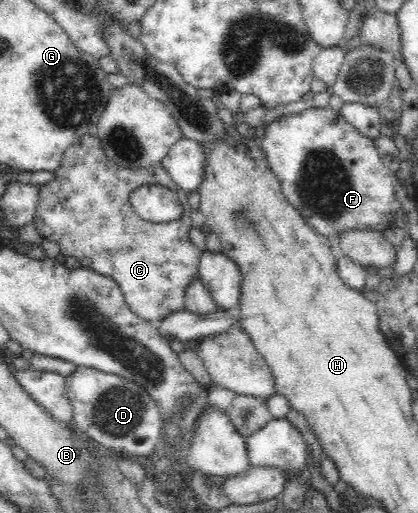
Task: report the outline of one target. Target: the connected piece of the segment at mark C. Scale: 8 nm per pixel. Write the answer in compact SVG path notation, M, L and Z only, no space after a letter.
M84 134L78 141L70 146L64 154L61 166L57 170L56 180L39 186L39 204L33 219L40 234L50 241L60 245L61 253L66 255L71 263L107 275L115 279L123 291L129 308L140 319L156 324L167 315L183 309L184 291L188 283L198 273L199 261L202 251L189 239L189 230L194 226L192 213L188 203L189 193L182 191L183 213L170 223L142 221L132 205L130 205L130 191L146 184L158 184L172 189L178 193L178 185L172 181L164 166L152 166L141 170L132 170L118 167L106 158L98 137Z

